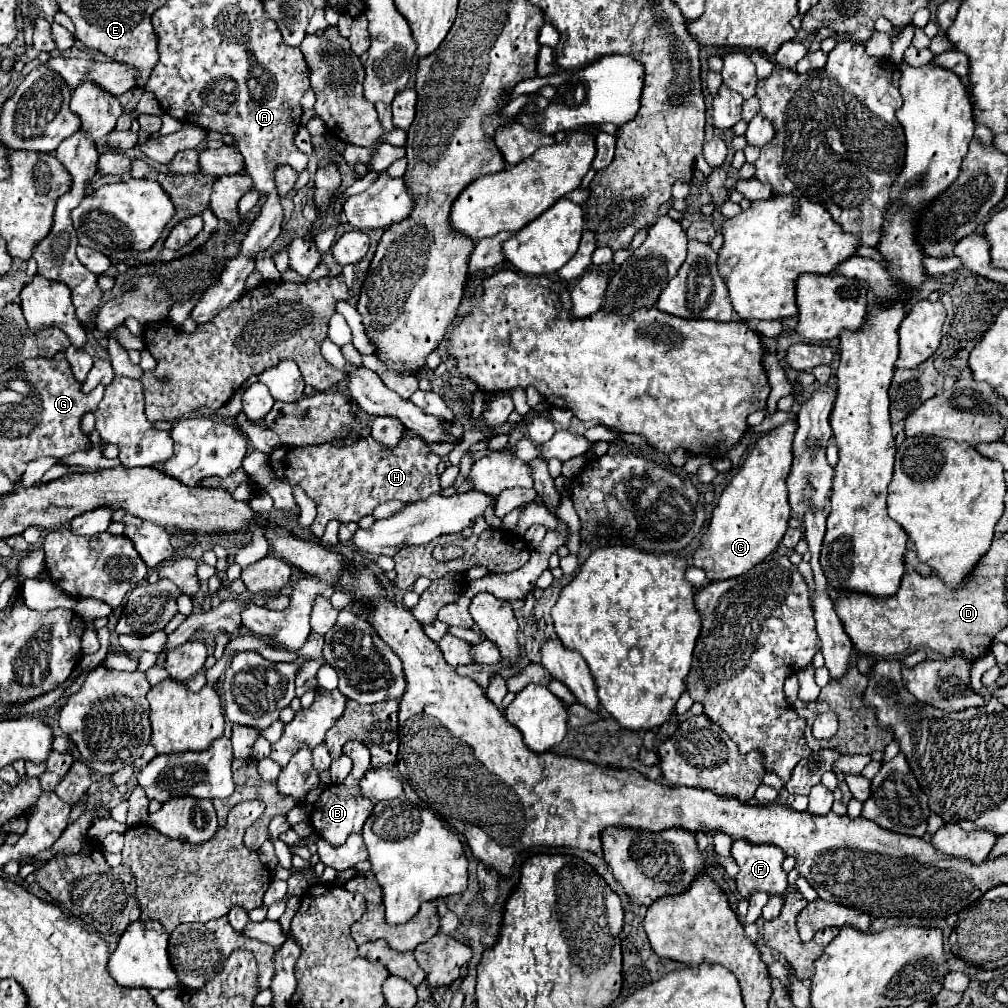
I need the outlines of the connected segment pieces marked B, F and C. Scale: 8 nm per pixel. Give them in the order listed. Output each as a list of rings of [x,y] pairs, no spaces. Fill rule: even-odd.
[[[349,741],[345,747],[343,747],[343,753],[349,755],[353,759],[353,769],[351,773],[347,775],[347,779],[343,783],[337,783],[337,785],[329,785],[323,789],[321,797],[317,799],[317,803],[313,805],[313,811],[311,811],[311,825],[315,829],[317,835],[321,835],[323,839],[327,839],[331,845],[343,845],[345,839],[351,835],[351,833],[361,833],[363,829],[363,823],[365,819],[371,815],[373,811],[373,803],[369,799],[365,799],[361,795],[361,789],[359,789],[359,779],[365,775],[365,771],[369,769],[369,761],[371,761],[371,755],[369,755],[369,749],[359,743],[359,741]]]
[[[735,839],[731,855],[739,865],[735,877],[737,891],[745,899],[755,891],[765,891],[769,895],[787,893],[787,873],[781,867],[787,857],[783,849],[769,843],[755,845],[747,839]]]
[[[789,419],[783,425],[771,429],[767,435],[759,437],[755,441],[755,449],[747,453],[747,459],[735,469],[729,485],[723,489],[709,529],[693,557],[695,567],[703,569],[709,581],[723,581],[743,575],[761,563],[783,539],[787,521],[791,517],[785,479],[793,463],[791,447],[795,431],[797,421]]]

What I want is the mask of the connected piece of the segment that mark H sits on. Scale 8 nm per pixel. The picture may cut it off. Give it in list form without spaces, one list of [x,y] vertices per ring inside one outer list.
[[[405,429],[401,441],[393,449],[387,449],[373,437],[363,437],[351,447],[277,447],[269,455],[267,465],[271,467],[277,481],[291,487],[301,487],[307,497],[315,501],[317,517],[310,530],[319,539],[331,519],[337,519],[341,523],[359,521],[361,517],[371,515],[373,509],[383,501],[397,499],[411,503],[433,493],[441,493],[437,475],[439,461],[439,455],[435,455],[421,437]]]

